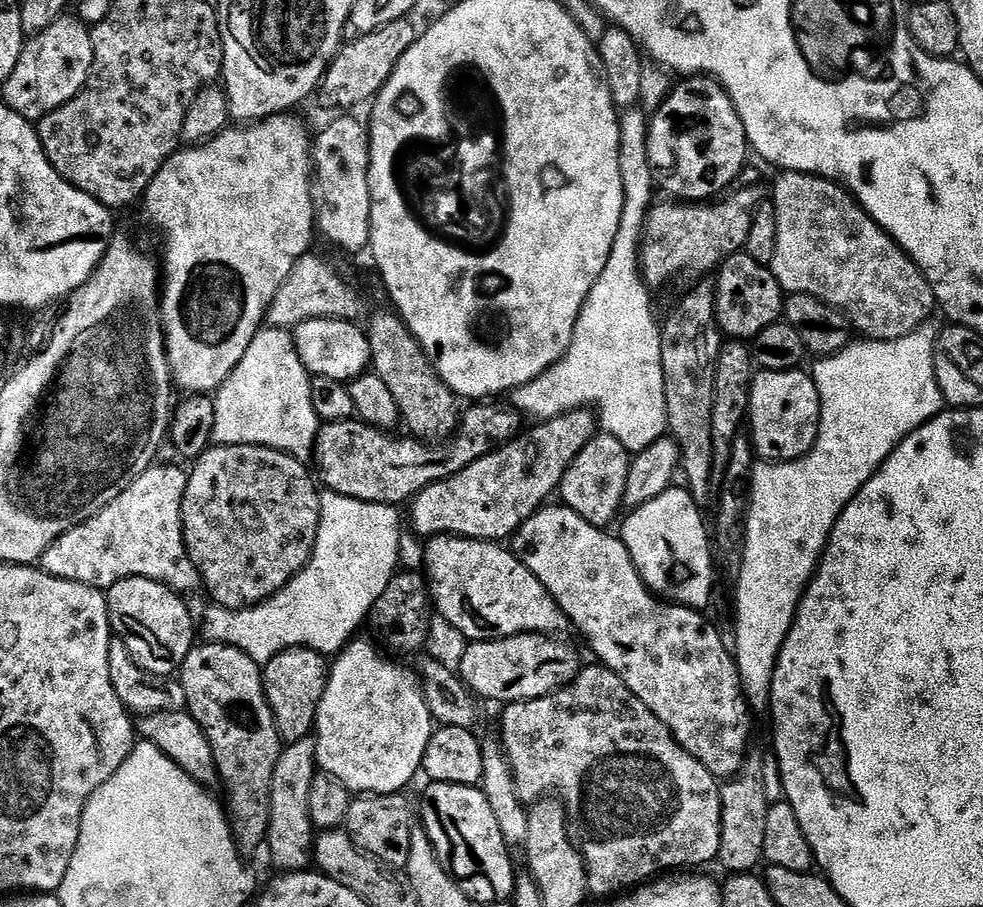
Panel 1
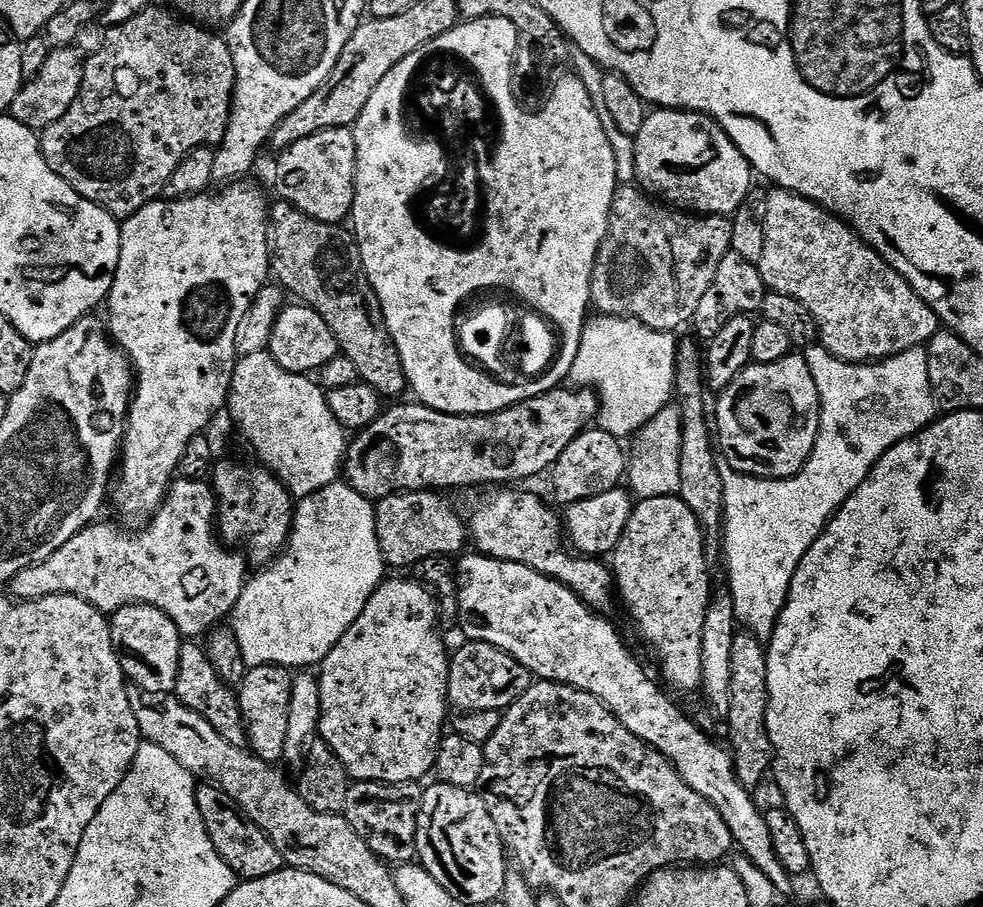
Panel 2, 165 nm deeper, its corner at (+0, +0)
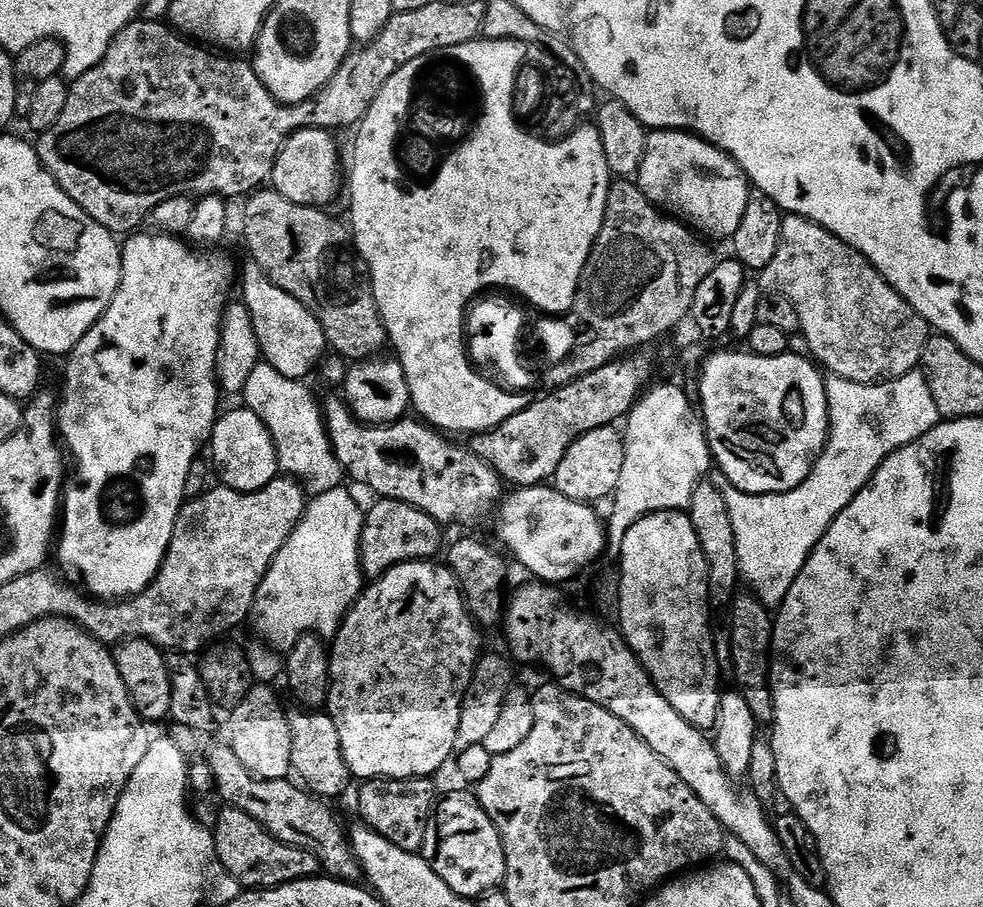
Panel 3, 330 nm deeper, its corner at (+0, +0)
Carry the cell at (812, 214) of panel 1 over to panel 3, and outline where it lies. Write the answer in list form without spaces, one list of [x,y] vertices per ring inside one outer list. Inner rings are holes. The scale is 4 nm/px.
[[[785,215],[778,254],[774,254],[770,266],[759,273],[758,283],[761,289],[777,292],[794,302],[800,319],[800,332],[808,343],[807,351],[825,369],[828,367],[831,375],[859,384],[878,384],[885,380],[897,380],[921,367],[924,347],[928,345],[930,335],[928,323],[898,295],[866,257],[846,246],[846,242],[830,234],[830,230],[822,225],[801,216]]]

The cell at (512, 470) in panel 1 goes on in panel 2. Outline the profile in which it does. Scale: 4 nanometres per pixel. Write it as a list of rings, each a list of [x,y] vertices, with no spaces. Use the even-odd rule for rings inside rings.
[[[425,490],[423,492],[393,492],[392,495],[387,496],[385,500],[379,501],[375,505],[376,509],[376,528],[379,530],[378,532],[378,540],[380,542],[380,548],[383,551],[385,561],[389,565],[392,564],[396,568],[404,568],[407,566],[414,566],[418,562],[422,562],[422,558],[430,558],[431,556],[451,556],[455,557],[457,554],[463,553],[465,551],[464,543],[467,545],[470,540],[470,528],[466,523],[465,517],[464,520],[462,517],[456,513],[456,508],[451,504],[448,500],[443,500],[441,493],[436,490]]]

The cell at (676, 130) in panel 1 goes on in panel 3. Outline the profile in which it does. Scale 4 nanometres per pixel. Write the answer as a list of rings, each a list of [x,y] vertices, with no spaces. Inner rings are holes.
[[[649,131],[638,183],[650,203],[704,238],[713,236],[716,240],[727,241],[738,230],[742,214],[746,214],[750,181],[744,171],[727,152],[690,132]]]

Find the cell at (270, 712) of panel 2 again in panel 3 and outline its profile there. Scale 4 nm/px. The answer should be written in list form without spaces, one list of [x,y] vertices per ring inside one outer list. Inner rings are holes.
[[[254,683],[236,708],[227,713],[227,747],[242,762],[242,766],[258,780],[286,780],[292,772],[292,735],[290,734],[289,713],[284,704],[267,683]]]

